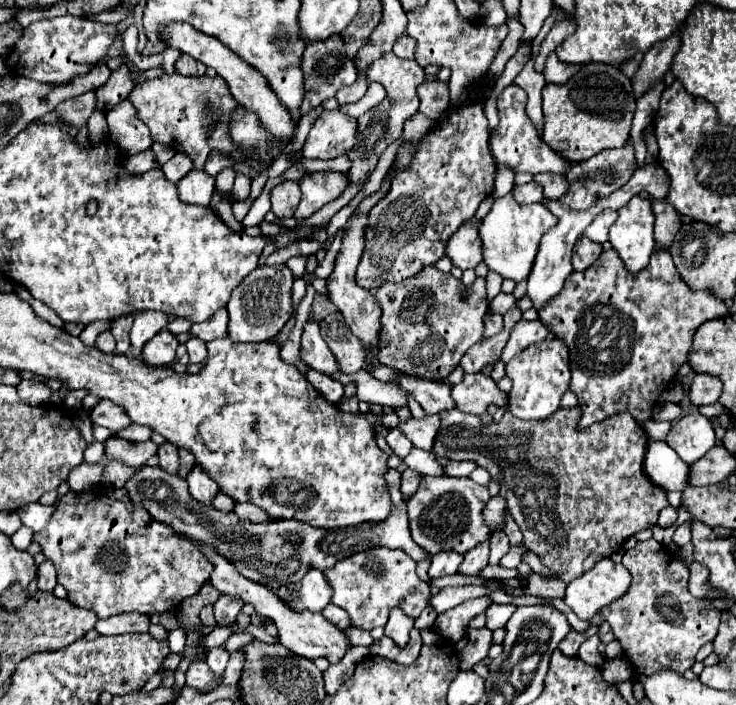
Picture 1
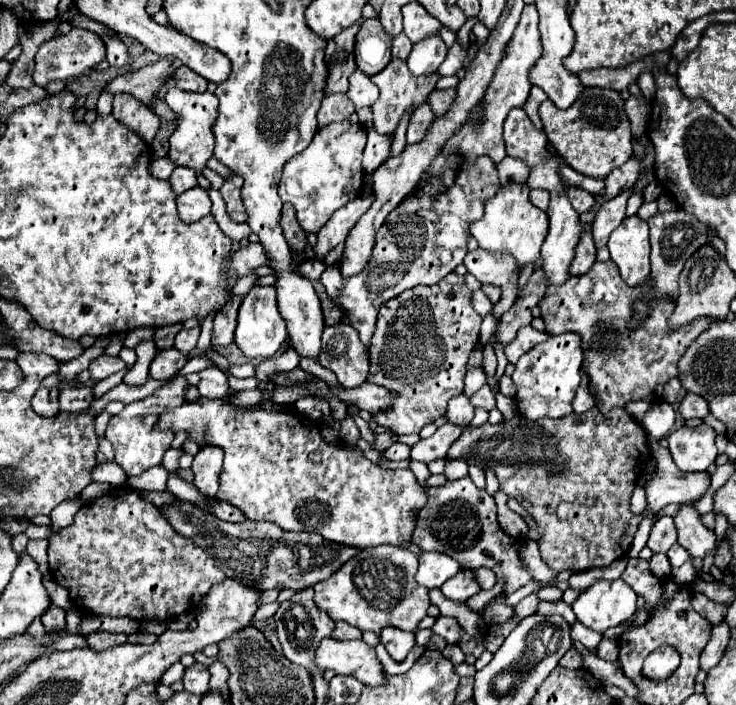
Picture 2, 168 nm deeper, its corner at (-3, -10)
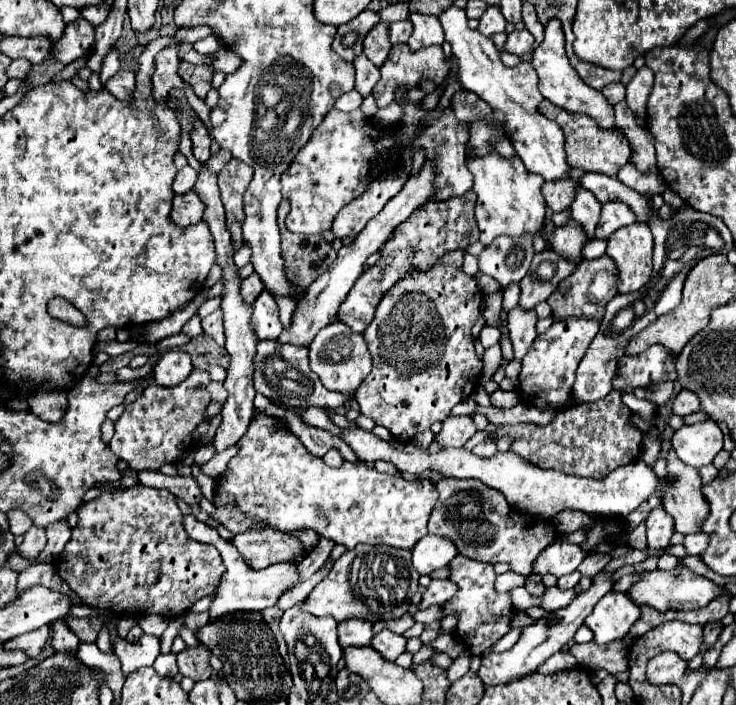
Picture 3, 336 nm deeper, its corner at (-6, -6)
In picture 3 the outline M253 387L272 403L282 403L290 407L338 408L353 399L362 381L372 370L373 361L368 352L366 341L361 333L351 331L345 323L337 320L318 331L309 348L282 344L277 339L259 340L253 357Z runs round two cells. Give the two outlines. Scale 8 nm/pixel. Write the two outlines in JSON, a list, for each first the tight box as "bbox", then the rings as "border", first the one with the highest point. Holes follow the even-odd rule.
[{"bbox":[308,320,373,395],"border":[[[340,320],[329,323],[318,331],[309,345],[308,360],[310,369],[318,375],[327,390],[344,395],[355,394],[373,366],[364,337],[361,333],[351,331],[350,327]]]},{"bbox":[253,339,353,408],"border":[[[277,339],[259,340],[253,357],[253,387],[272,403],[282,403],[290,407],[338,408],[353,399],[353,395],[344,395],[329,391],[309,366],[309,348],[282,344]]]}]

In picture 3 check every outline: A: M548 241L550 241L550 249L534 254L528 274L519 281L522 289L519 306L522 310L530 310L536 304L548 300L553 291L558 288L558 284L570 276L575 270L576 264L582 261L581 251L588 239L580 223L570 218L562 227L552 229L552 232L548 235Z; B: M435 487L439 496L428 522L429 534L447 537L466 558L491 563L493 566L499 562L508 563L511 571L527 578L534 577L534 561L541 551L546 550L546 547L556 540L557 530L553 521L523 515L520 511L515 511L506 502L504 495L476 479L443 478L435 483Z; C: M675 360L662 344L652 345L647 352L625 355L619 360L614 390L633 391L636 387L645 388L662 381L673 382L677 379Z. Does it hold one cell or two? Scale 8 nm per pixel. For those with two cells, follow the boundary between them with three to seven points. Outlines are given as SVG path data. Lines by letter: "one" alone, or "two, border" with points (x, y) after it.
A: two, border (549, 249), (563, 257), (576, 263)
B: one
C: one

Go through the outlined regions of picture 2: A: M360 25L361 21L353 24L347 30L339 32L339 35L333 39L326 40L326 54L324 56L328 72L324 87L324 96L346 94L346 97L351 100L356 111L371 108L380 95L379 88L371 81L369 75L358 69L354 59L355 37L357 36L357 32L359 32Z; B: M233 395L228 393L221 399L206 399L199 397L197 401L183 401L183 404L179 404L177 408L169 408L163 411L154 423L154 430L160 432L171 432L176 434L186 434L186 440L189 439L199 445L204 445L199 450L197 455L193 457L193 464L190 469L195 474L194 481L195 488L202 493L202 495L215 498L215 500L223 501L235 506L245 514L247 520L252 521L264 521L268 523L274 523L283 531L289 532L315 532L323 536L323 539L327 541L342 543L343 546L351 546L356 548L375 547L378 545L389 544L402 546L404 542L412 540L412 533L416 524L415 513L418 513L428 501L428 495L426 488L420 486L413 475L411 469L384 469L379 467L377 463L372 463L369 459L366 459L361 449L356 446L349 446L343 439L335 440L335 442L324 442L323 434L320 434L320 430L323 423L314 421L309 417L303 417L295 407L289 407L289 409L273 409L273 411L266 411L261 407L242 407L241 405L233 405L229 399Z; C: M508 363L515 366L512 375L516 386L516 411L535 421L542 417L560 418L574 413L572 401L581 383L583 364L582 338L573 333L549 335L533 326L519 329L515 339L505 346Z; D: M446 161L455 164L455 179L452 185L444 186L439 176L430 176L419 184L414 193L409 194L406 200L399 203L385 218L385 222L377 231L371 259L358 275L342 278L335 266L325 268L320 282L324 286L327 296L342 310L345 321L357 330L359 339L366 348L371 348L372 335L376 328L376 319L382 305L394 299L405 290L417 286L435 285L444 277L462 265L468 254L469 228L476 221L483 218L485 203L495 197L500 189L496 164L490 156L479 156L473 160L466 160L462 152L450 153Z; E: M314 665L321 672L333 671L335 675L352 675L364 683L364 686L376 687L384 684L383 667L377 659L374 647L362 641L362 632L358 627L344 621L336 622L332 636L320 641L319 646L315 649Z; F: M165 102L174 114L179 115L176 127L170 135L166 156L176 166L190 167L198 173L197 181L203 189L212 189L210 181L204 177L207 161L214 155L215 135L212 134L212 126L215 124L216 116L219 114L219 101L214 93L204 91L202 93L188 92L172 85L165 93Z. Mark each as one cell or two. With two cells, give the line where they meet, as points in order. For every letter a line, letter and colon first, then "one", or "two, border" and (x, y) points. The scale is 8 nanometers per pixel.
A: two, border (357, 69), (348, 77), (349, 85), (346, 93)
B: two, border (204, 446), (214, 445), (223, 454), (223, 461), (219, 472), (219, 486), (215, 497)
C: two, border (550, 336), (535, 344), (515, 365)
D: one
E: two, border (331, 636), (337, 639), (361, 640)
F: one

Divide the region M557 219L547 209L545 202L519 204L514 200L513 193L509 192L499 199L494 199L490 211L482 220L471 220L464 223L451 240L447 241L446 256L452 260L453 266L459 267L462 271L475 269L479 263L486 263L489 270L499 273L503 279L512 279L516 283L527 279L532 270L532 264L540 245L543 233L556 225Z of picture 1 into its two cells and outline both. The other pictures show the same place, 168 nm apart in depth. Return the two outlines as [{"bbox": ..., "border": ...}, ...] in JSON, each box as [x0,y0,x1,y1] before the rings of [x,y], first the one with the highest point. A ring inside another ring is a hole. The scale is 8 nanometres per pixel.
[{"bbox":[477,192,556,283],"border":[[[511,192],[494,199],[490,211],[479,220],[477,230],[483,242],[483,263],[486,263],[489,270],[499,273],[503,279],[512,279],[520,283],[527,279],[532,270],[543,233],[556,223],[556,217],[547,209],[544,201],[519,204]]]},{"bbox":[446,220,484,271],"border":[[[471,220],[464,223],[451,240],[447,241],[446,256],[452,260],[453,266],[459,267],[462,271],[475,269],[484,262],[483,242],[477,230],[479,220]]]}]

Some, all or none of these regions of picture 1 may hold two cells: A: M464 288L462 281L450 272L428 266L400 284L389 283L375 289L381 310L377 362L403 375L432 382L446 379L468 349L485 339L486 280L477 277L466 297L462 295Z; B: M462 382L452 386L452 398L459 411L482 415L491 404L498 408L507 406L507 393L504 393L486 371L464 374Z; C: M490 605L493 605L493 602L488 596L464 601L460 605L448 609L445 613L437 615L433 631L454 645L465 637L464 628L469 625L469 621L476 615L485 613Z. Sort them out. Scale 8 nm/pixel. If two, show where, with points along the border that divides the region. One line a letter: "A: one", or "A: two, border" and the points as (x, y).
A: one
B: one
C: one

